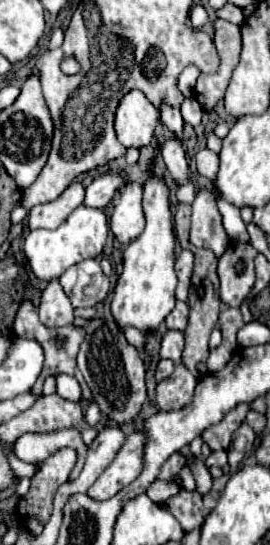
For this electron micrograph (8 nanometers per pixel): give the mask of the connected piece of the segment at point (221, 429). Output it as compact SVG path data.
M248 403L236 405L230 413L224 415L224 419L222 419L218 425L212 425L212 427L208 427L208 429L202 433L204 443L206 443L212 451L228 449L230 439L232 439L232 433L234 433L234 431L240 427L240 423L244 421L248 409L250 409Z

